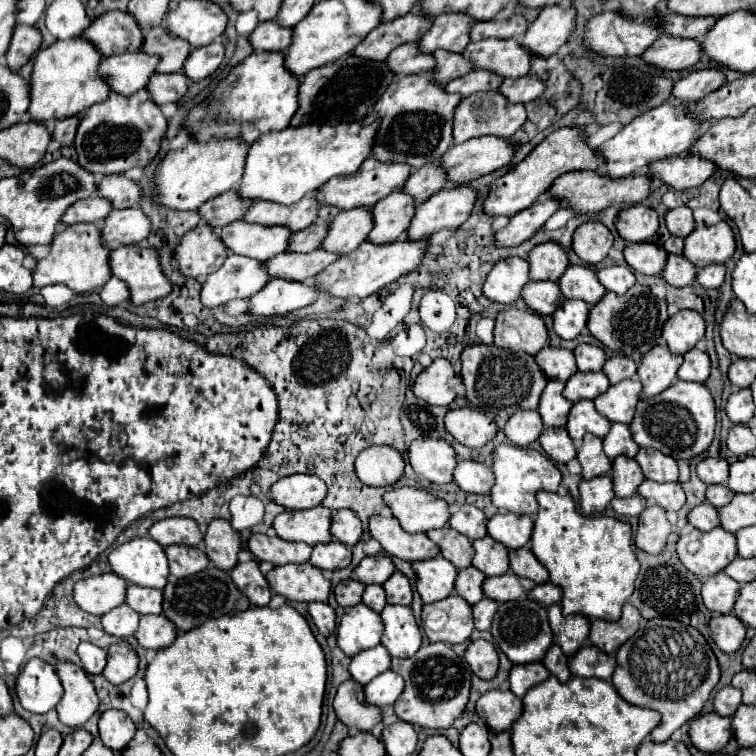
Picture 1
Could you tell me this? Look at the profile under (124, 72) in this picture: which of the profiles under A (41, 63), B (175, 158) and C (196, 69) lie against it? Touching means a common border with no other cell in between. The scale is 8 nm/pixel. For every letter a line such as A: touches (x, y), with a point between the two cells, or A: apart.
A: touches (103, 76)
B: apart
C: apart

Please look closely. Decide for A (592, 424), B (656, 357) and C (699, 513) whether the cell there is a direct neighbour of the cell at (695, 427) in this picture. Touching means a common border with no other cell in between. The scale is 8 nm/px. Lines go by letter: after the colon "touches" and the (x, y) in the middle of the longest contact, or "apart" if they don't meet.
A: apart
B: touches (659, 392)
C: apart

